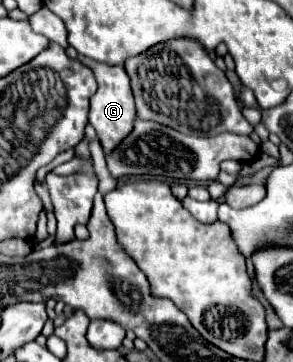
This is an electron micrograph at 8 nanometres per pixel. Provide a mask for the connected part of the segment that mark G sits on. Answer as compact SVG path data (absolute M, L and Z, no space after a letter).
M79 55L78 59L94 71L94 77L98 83L98 89L90 99L90 125L96 129L96 135L100 137L104 153L108 153L132 131L132 125L134 125L136 109L134 109L130 79L124 65L104 65L83 55Z

